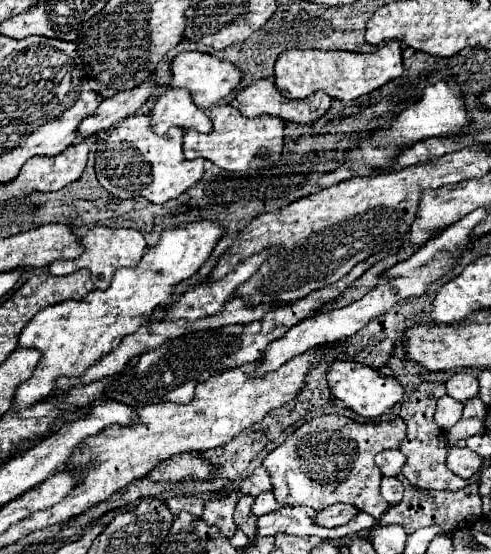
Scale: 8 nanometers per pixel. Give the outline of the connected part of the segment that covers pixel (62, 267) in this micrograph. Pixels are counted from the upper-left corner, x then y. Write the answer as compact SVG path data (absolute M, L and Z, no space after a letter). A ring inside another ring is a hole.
M93 226L87 230L85 236L79 238L81 240L81 246L85 248L83 256L79 256L77 260L67 260L67 262L53 262L49 266L49 272L53 276L67 276L75 270L81 270L81 268L89 268L91 270L91 280L95 284L95 288L99 290L105 290L109 284L111 284L111 278L113 278L113 272L121 266L137 266L139 260L143 258L145 250L147 250L147 244L145 244L145 238L141 232L137 230L131 230L131 228L107 228L107 226Z

